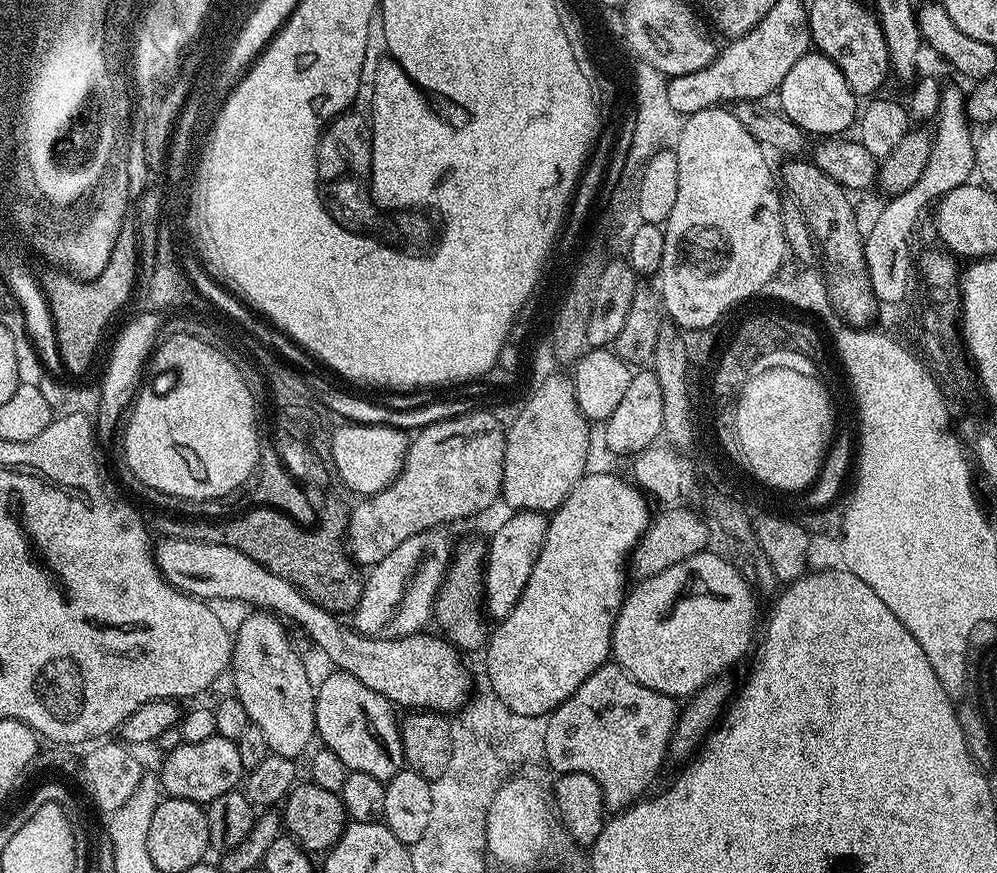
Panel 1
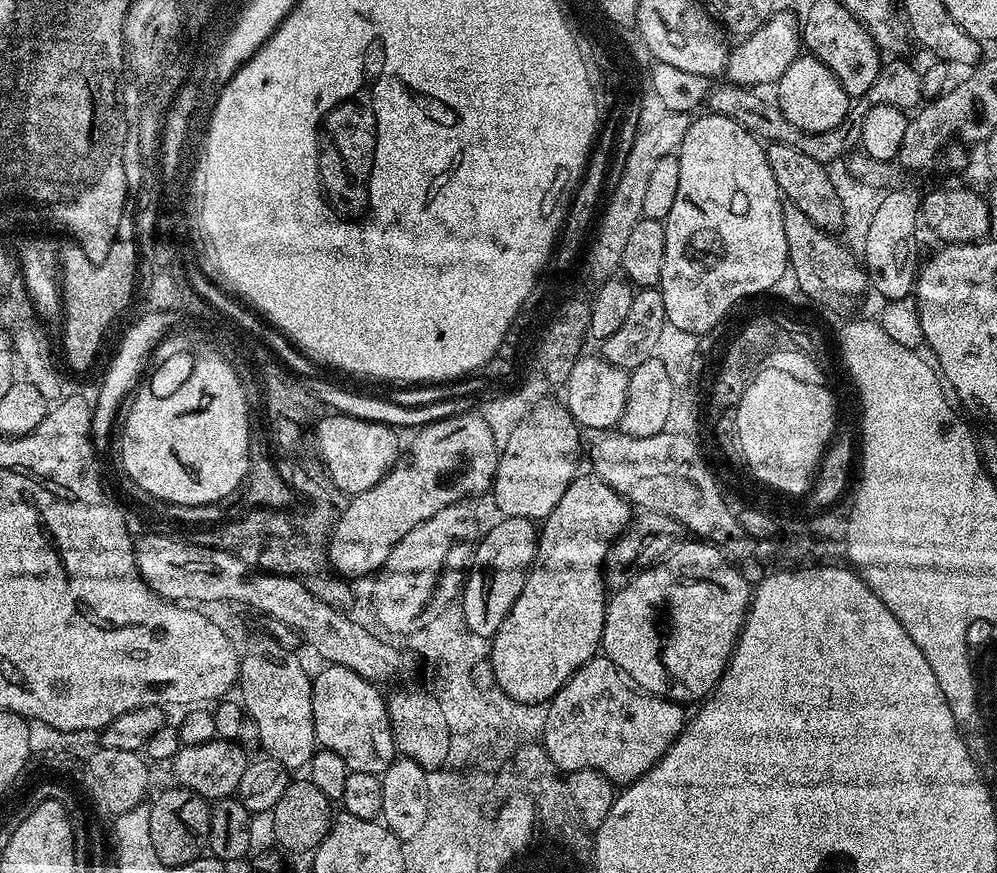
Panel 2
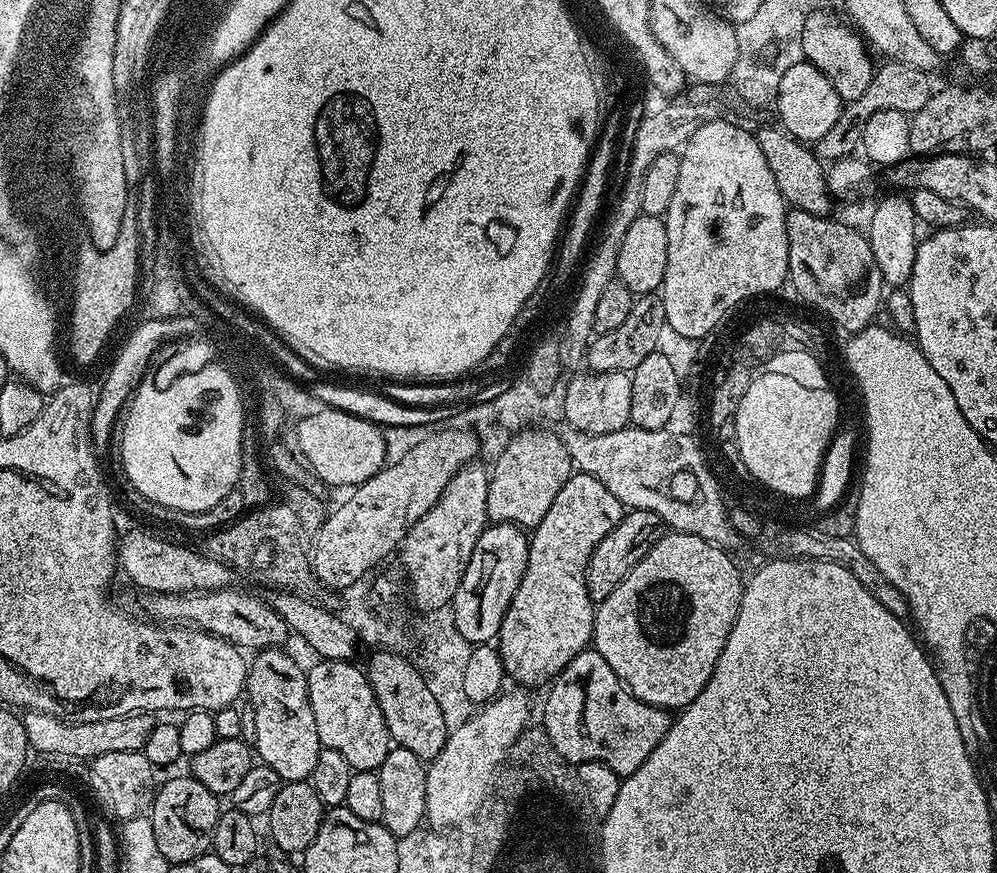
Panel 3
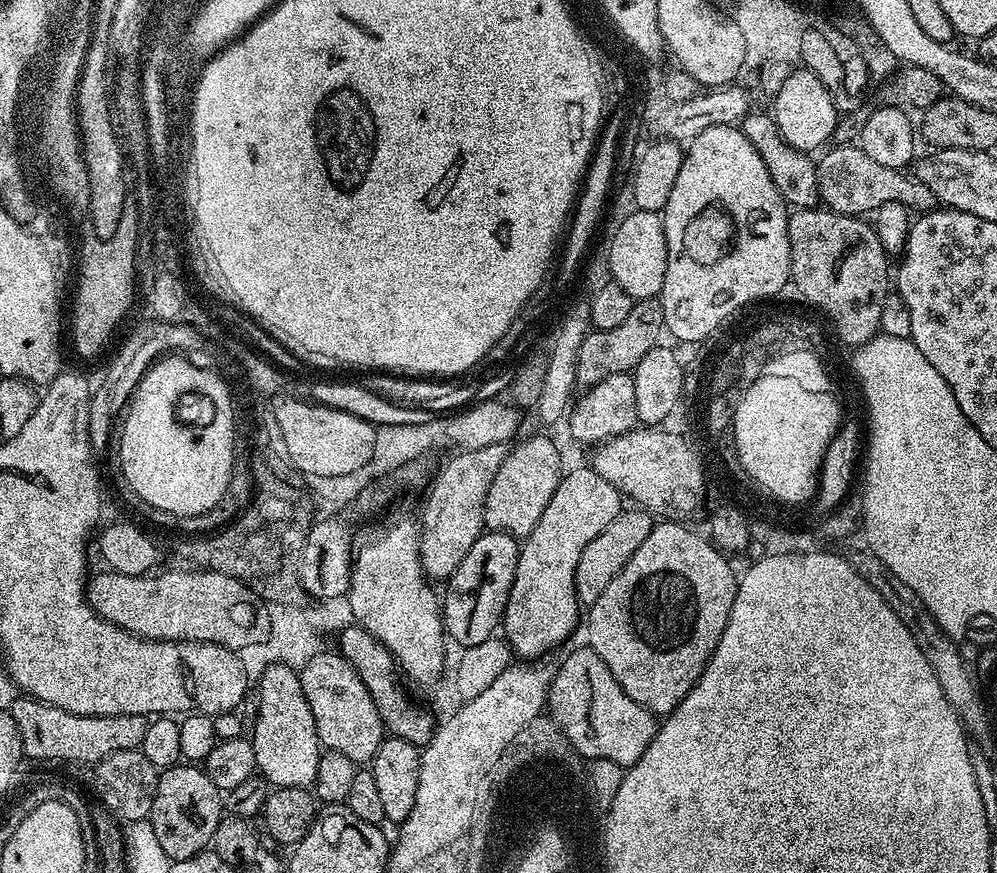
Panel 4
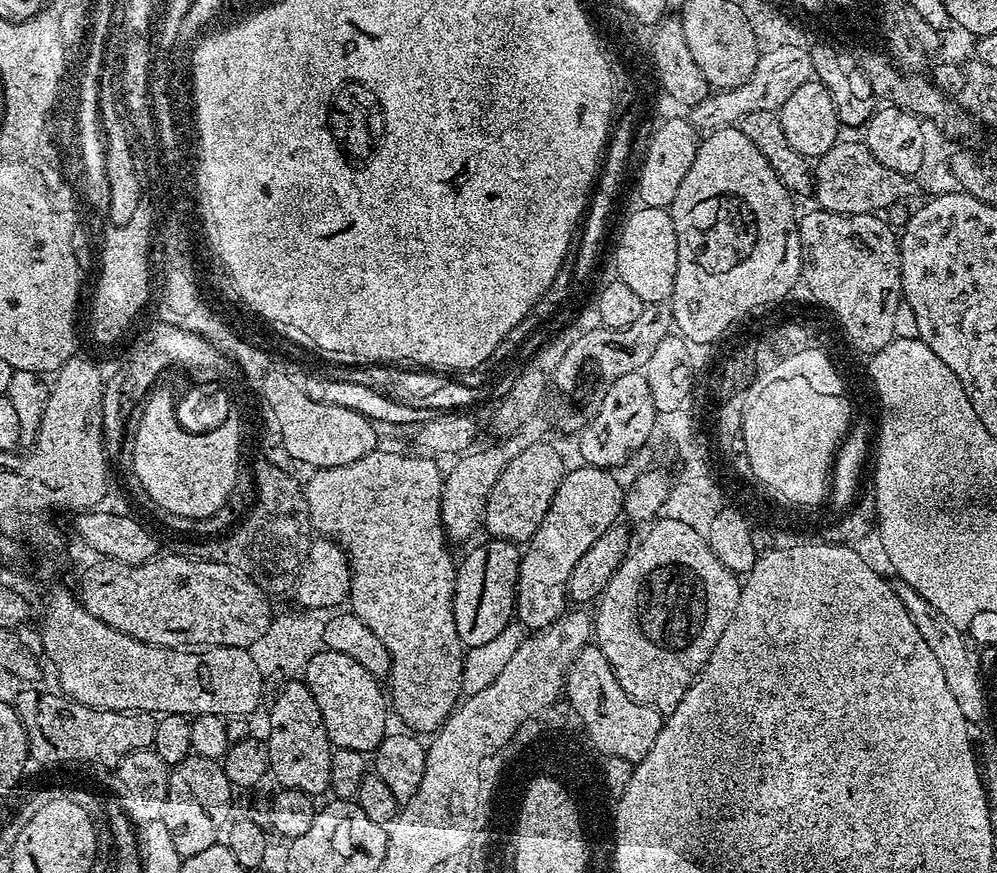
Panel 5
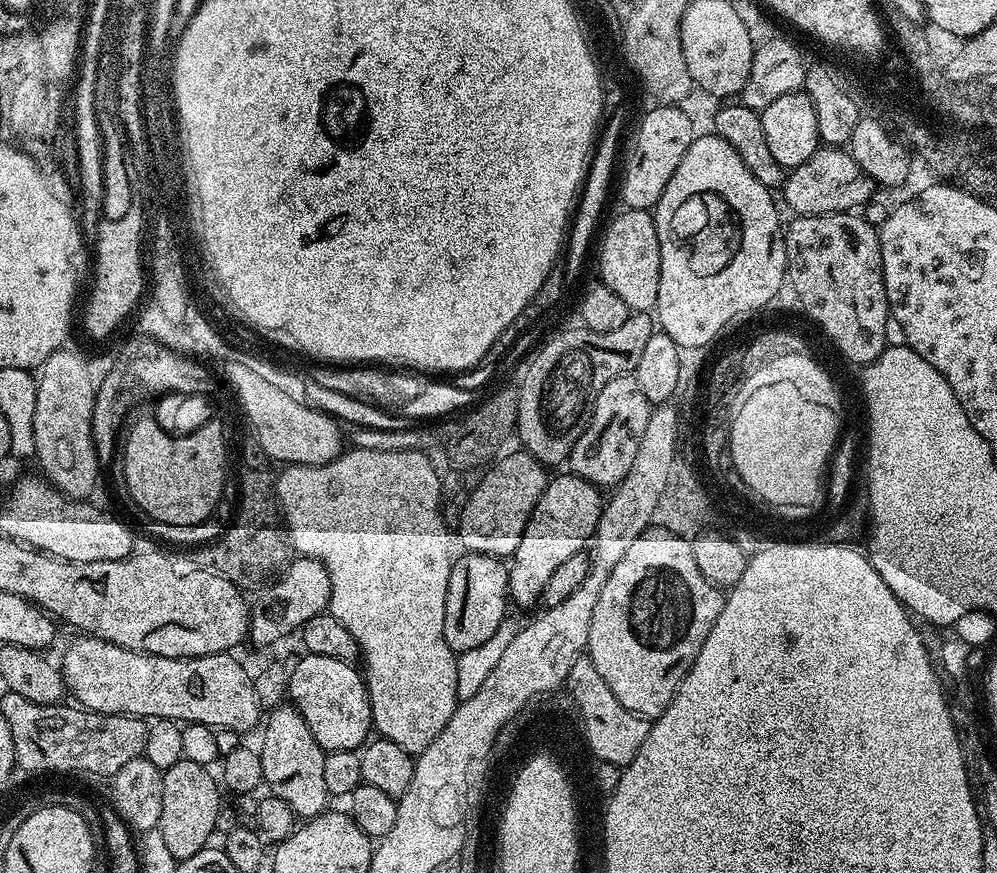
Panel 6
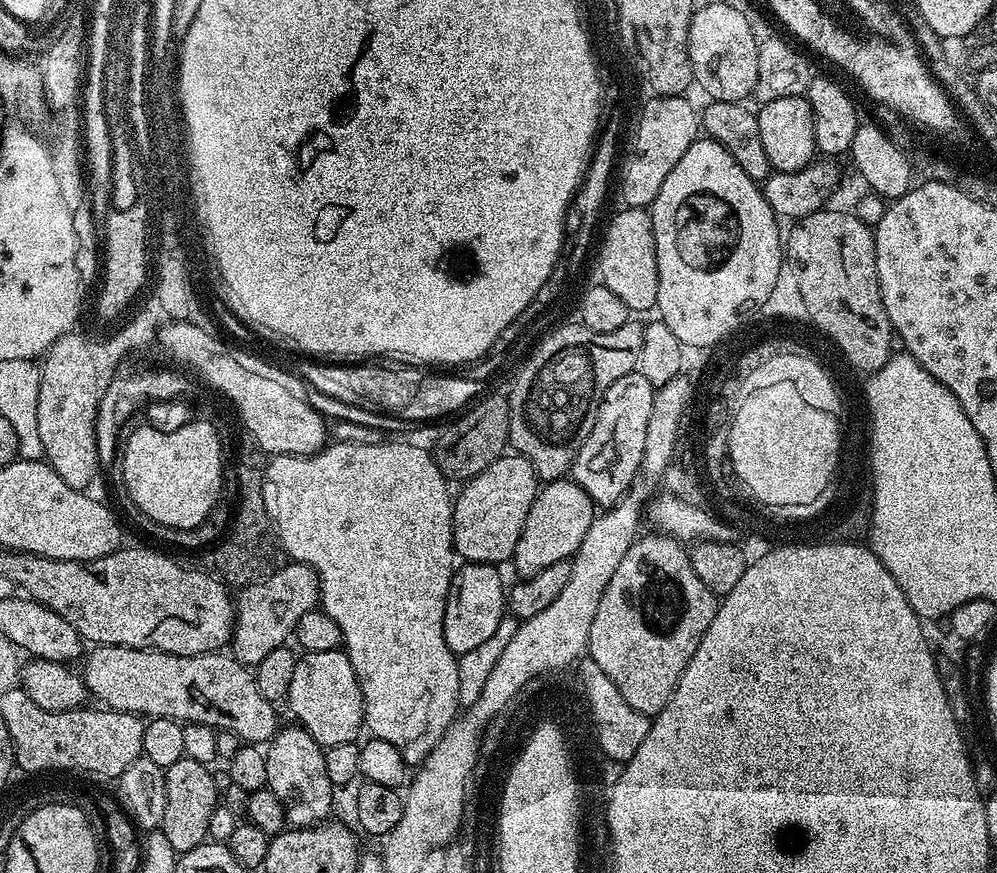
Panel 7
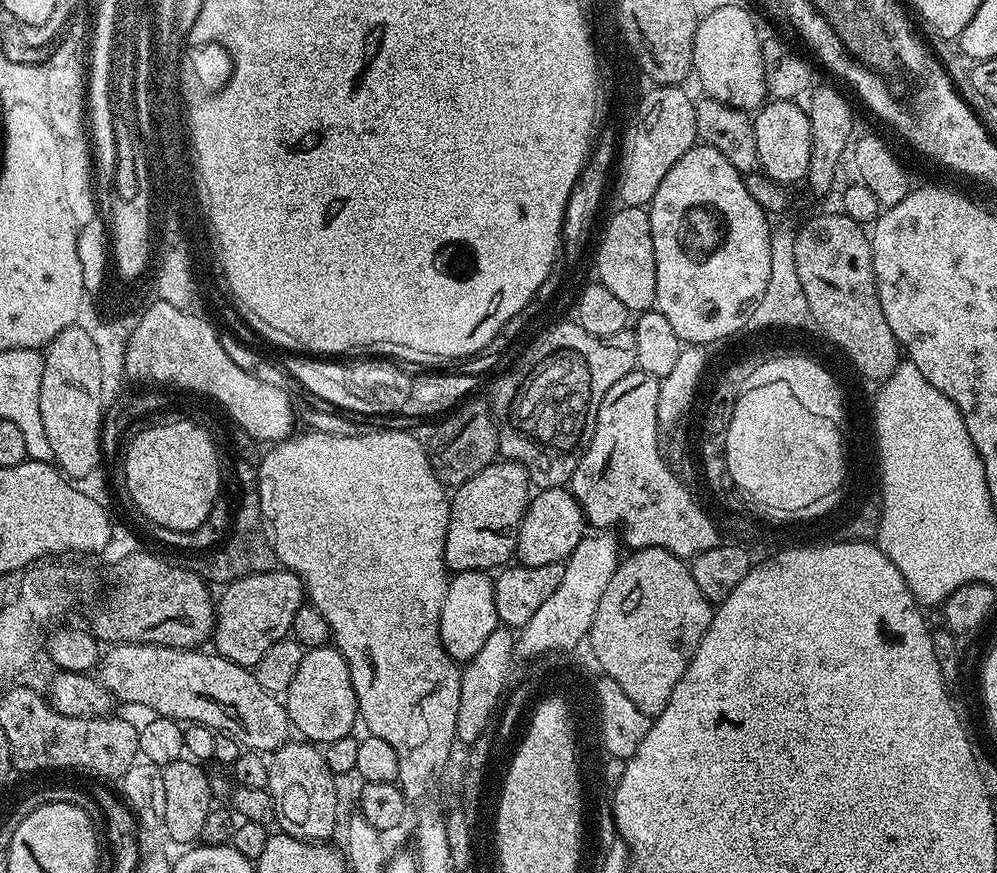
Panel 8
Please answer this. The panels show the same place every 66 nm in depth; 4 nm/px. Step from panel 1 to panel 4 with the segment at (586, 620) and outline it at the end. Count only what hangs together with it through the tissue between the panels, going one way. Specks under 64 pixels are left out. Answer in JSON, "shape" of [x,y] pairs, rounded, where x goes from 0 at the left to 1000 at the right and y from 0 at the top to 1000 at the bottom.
{"shape":[[[593,534],[578,536],[575,541],[567,540],[565,544],[563,544],[562,556],[556,561],[556,570],[552,570],[552,575],[548,575],[548,584],[544,584],[544,593],[540,593],[540,603],[536,603],[536,607],[532,607],[532,612],[525,615],[524,622],[522,623],[520,648],[518,649],[516,667],[514,668],[512,680],[510,682],[508,699],[506,700],[506,708],[504,711],[505,732],[519,753],[525,754],[530,758],[537,757],[539,754],[549,753],[546,750],[548,750],[549,747],[556,746],[557,742],[577,722],[578,709],[580,709],[581,706],[583,709],[584,706],[584,693],[582,688],[578,686],[578,672],[576,671],[576,658],[578,656],[578,649],[580,648],[580,639],[584,639],[584,630],[588,630],[588,625],[592,625],[592,621],[596,621],[596,616],[600,616],[600,612],[604,612],[604,607],[608,607],[608,603],[612,603],[612,598],[616,598],[616,593],[622,590],[624,585],[624,578],[622,578],[622,575],[624,575],[624,567],[621,560],[608,551],[607,548],[602,546]]]}

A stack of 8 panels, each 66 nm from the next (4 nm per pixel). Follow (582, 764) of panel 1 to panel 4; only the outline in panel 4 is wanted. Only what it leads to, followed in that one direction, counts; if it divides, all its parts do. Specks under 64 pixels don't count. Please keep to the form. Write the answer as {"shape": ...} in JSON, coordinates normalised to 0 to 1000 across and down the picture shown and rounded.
{"shape":[[[589,740],[576,743],[563,758],[562,765],[560,761],[554,782],[550,785],[548,811],[557,833],[564,836],[570,851],[573,852],[573,857],[579,864],[590,871],[611,871],[617,875],[623,875],[627,882],[638,875],[640,868],[644,868],[644,864],[648,864],[648,855],[652,855],[660,833],[659,821],[640,804],[636,804],[636,800],[632,800],[632,795],[628,795],[628,790],[624,790],[624,786],[618,780],[616,772],[612,772],[608,758],[604,758],[604,754],[600,754],[598,746]]]}

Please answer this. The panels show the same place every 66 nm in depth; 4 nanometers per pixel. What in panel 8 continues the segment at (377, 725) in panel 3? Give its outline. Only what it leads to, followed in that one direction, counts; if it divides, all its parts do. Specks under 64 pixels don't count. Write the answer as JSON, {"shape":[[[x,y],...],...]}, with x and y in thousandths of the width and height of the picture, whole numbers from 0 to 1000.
{"shape":[[[336,740],[310,742],[306,746],[295,781],[287,794],[289,822],[294,835],[302,838],[306,849],[318,855],[335,850],[339,845],[354,842],[359,829],[357,796],[351,781],[351,767],[347,754]]]}

